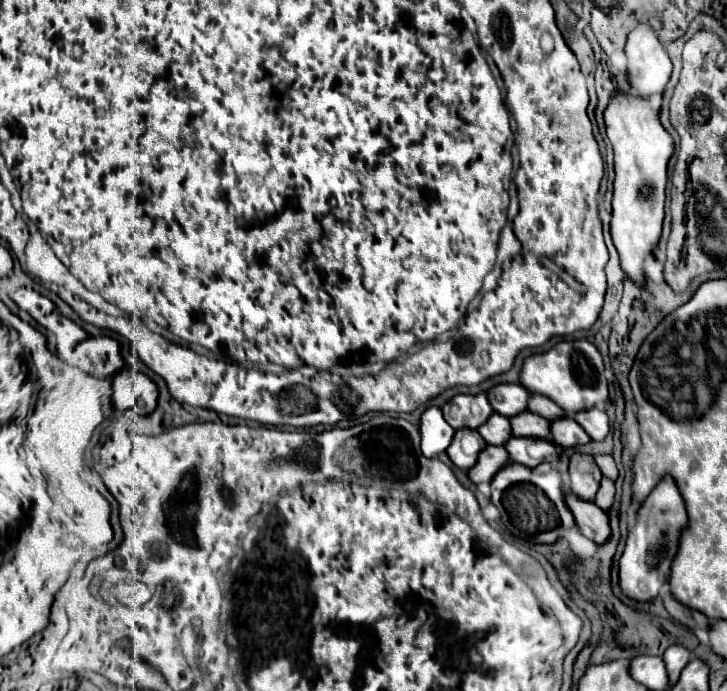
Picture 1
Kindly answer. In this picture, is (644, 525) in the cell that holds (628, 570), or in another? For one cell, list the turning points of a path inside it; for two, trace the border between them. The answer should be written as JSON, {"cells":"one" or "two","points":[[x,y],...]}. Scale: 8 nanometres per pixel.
{"cells":"one","points":[[636,553]]}

